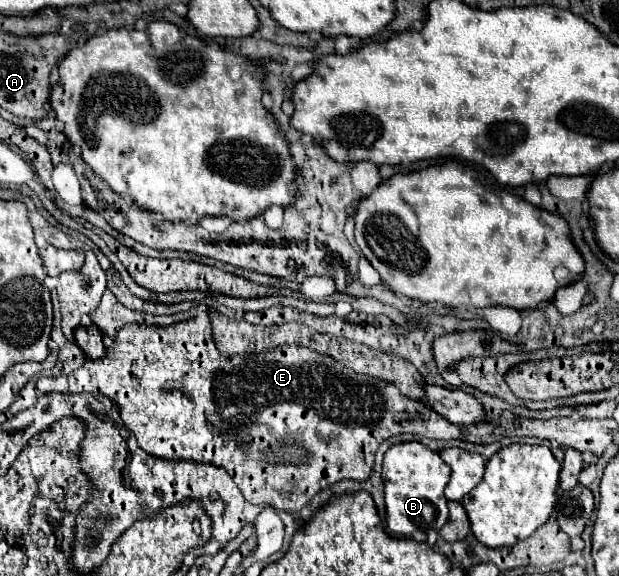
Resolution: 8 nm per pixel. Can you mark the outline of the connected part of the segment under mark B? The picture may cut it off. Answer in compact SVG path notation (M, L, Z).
M409 441L393 445L383 459L383 487L385 487L385 513L387 513L387 529L393 535L411 537L417 533L425 533L427 529L439 531L447 517L447 499L443 495L445 485L449 483L451 469L437 457L435 451L425 447L423 443Z

